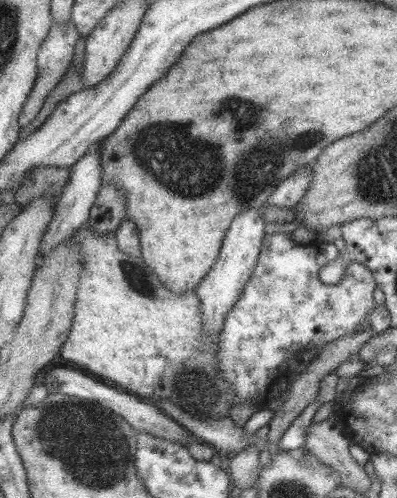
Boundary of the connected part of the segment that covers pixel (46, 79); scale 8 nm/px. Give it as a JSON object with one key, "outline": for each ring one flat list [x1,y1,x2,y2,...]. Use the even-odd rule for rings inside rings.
{"outline":[[53,20,51,21,50,29,37,51,37,75,32,89,30,90,26,101,23,103,19,117,17,118,19,127,26,127,26,125,31,123,36,117,36,114,40,111,40,107,42,107,42,103,44,103,44,99,46,99,48,93,56,87,56,83,60,81,62,75,66,72,68,65,70,65,74,45,76,45,76,39,79,37,80,35,78,31,76,31,76,27,74,27,72,21,66,21,64,25,58,25,58,23,54,23]]}

